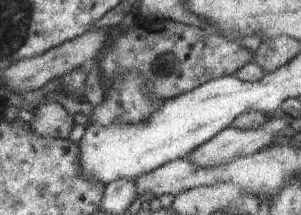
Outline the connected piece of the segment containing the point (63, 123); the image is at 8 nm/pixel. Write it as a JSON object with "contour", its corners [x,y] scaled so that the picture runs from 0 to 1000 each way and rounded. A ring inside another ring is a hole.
{"contour":[[[150,479],[123,493],[113,549],[90,572],[136,637],[223,642],[243,581],[243,544],[199,484]]]}

